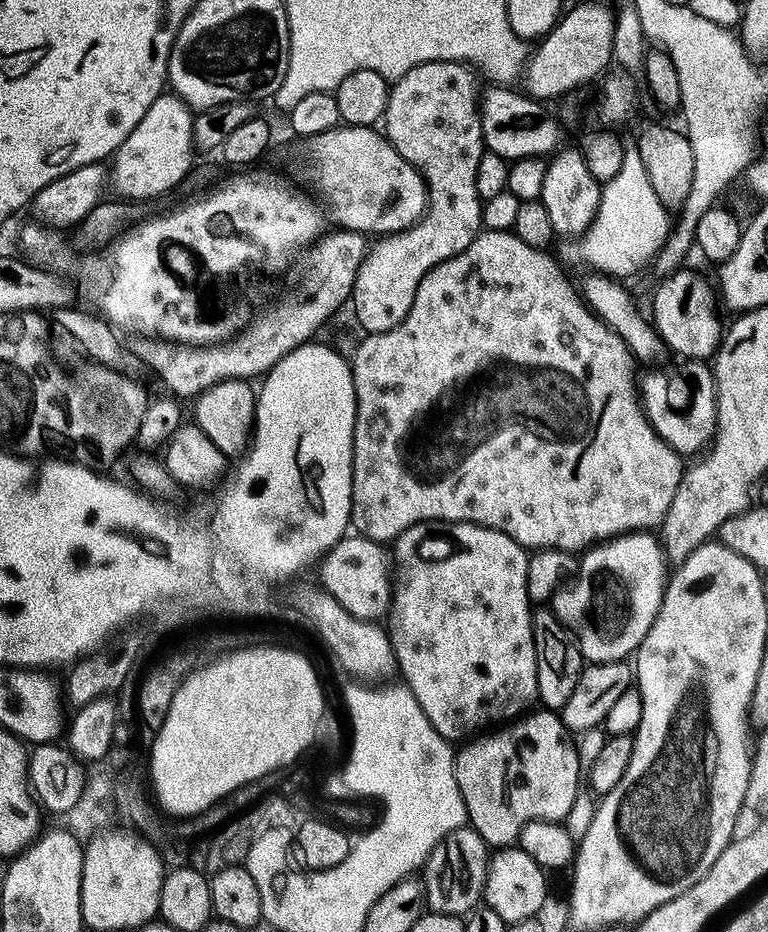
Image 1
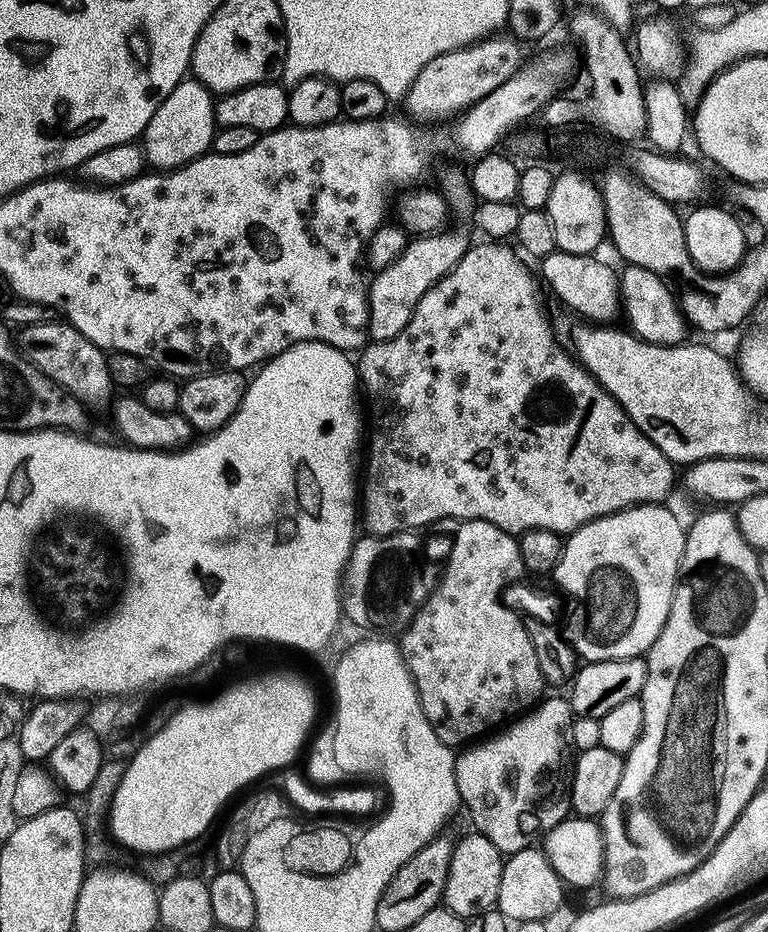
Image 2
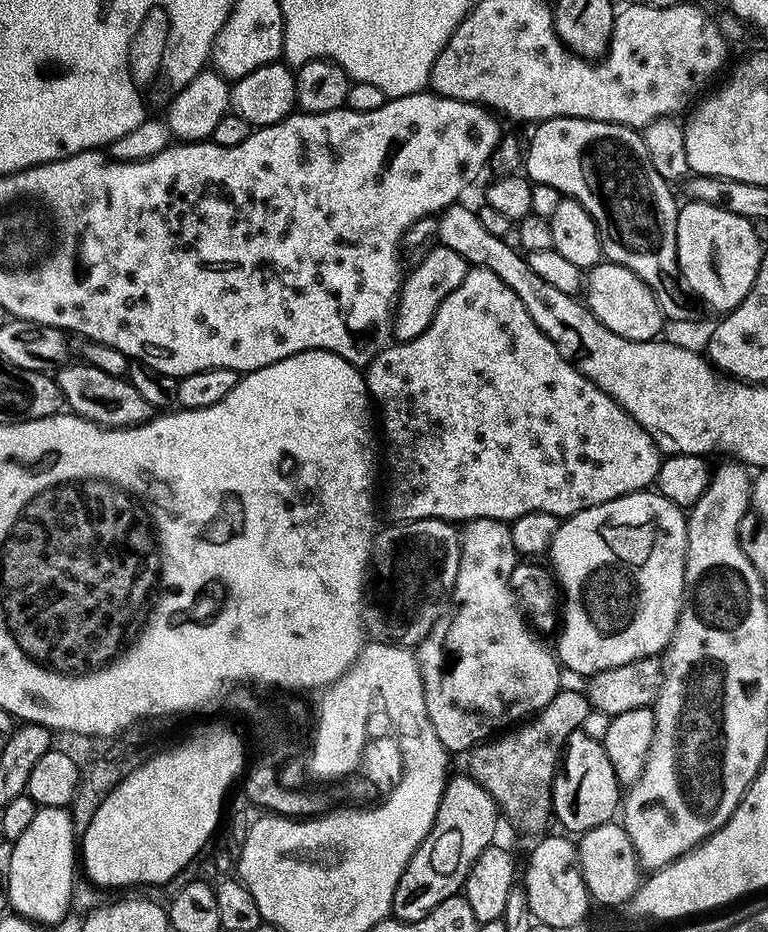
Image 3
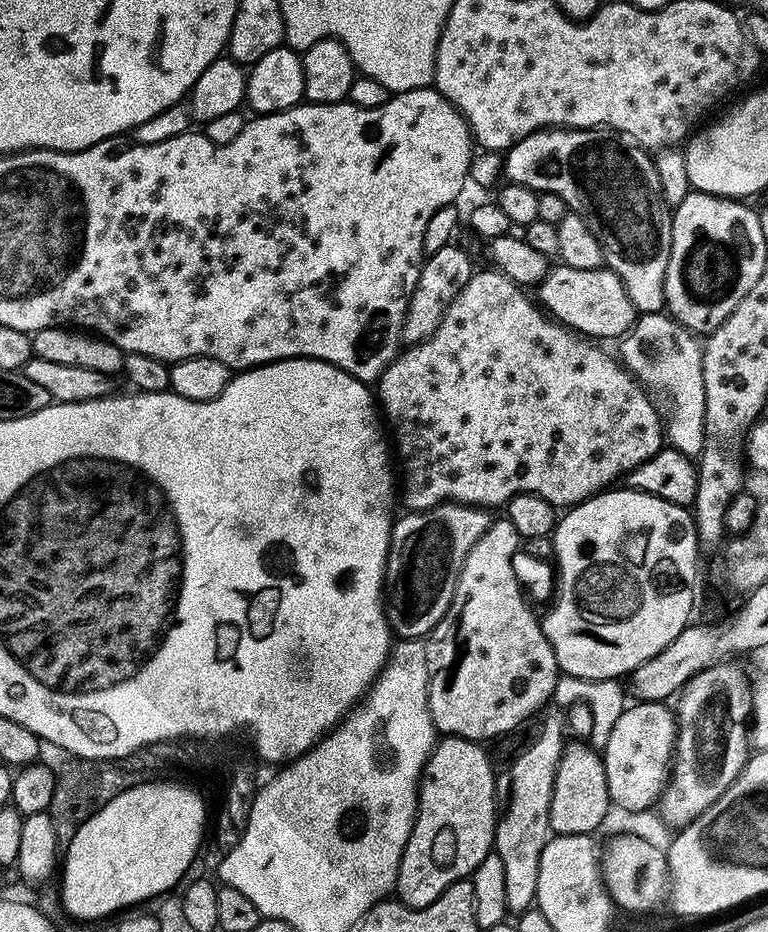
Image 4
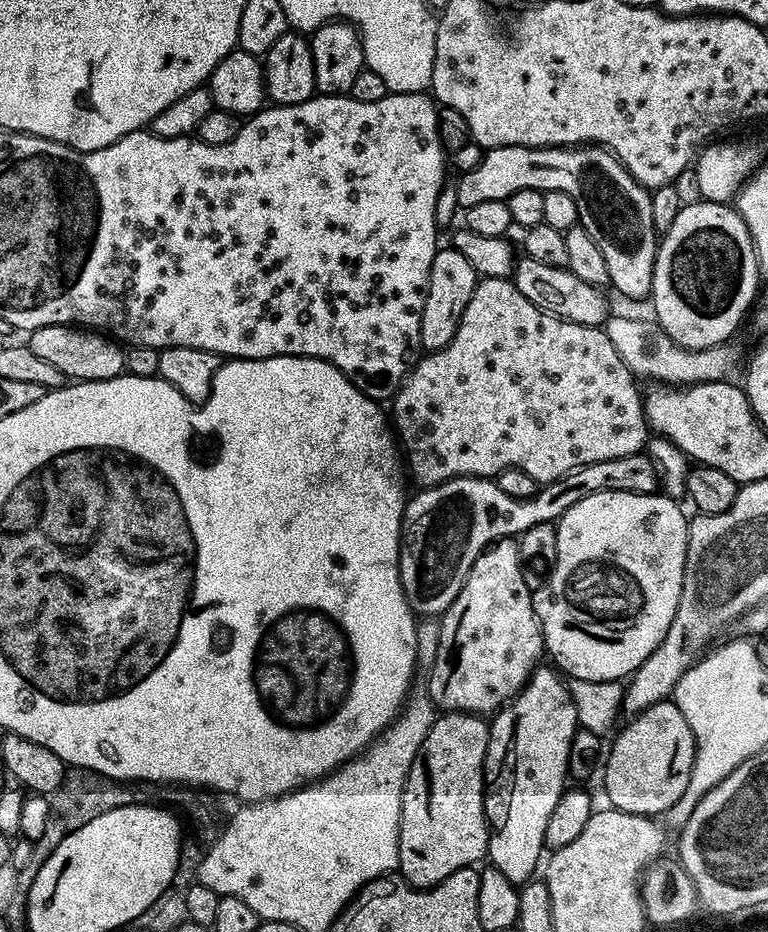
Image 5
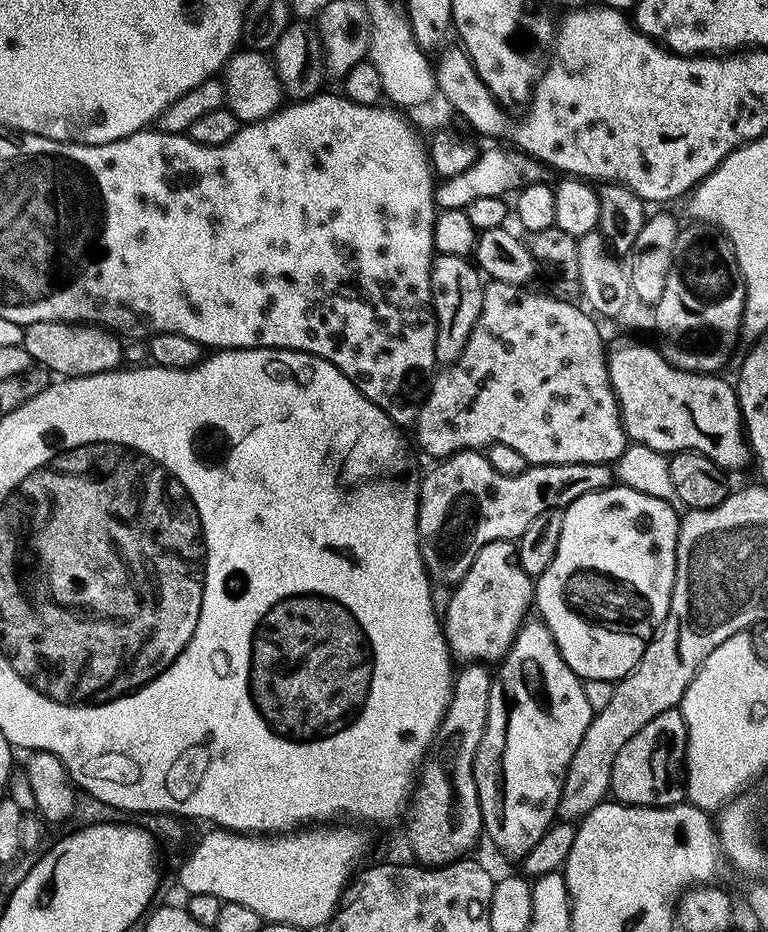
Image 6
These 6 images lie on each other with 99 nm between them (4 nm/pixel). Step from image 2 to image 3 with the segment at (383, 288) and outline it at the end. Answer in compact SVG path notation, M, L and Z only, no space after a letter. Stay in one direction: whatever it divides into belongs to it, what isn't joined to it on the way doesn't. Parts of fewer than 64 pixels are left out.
M443 246L432 248L430 254L422 258L422 262L411 265L409 272L412 273L403 277L400 294L396 297L392 340L403 342L418 338L418 334L422 334L422 330L426 330L426 326L432 321L438 306L442 304L442 298L446 298L446 294L450 294L450 290L454 290L458 282L462 282L462 278L466 278L469 267L462 254L454 254L454 250Z

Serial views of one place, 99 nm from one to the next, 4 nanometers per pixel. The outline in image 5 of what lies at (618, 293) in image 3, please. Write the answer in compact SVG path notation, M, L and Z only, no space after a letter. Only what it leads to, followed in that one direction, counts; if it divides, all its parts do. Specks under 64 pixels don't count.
M524 256L517 259L514 264L514 283L519 292L534 306L538 306L543 312L549 312L552 316L560 316L582 326L595 328L603 325L610 316L608 300L603 296L601 289L590 282L582 282L578 274L568 271L567 268L555 268L546 266L534 258Z

